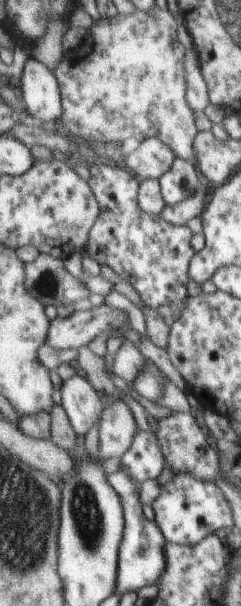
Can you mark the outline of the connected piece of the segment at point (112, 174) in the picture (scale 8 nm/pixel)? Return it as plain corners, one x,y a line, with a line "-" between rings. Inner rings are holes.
93,165
89,167
91,184
97,199
100,201
103,213
93,226
84,252
96,259
101,265
107,265
115,272
123,274
135,288
145,305
158,307
169,303
181,306
190,301
185,285
189,283
192,259
196,255
192,244
194,234
187,226
173,225
161,214
150,214
139,203
141,180
127,167
111,167
111,165

